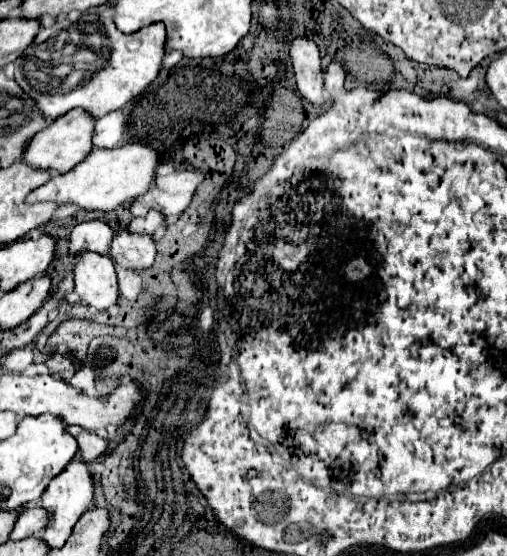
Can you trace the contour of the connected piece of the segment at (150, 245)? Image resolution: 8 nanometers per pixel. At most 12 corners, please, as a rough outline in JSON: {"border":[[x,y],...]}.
{"border":[[114,236],[110,254],[120,268],[146,270],[156,260],[152,236]]}

